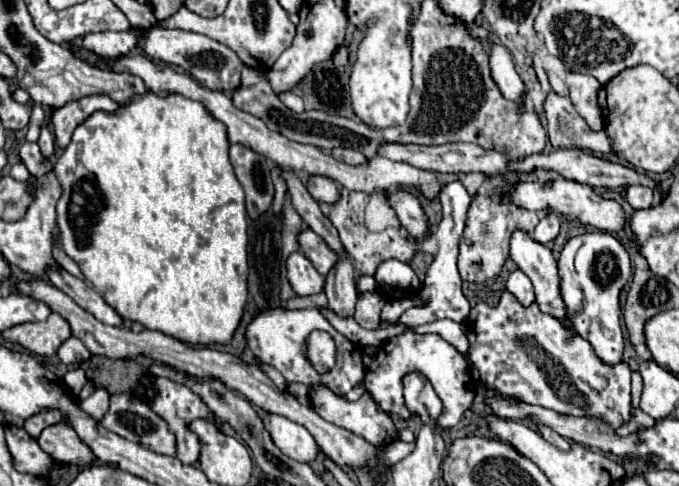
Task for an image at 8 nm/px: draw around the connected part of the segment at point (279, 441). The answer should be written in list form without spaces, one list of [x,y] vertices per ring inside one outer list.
[[[272,413],[264,415],[262,421],[270,431],[270,437],[276,443],[276,447],[290,459],[312,463],[318,457],[318,445],[306,427],[282,415],[272,415]]]

